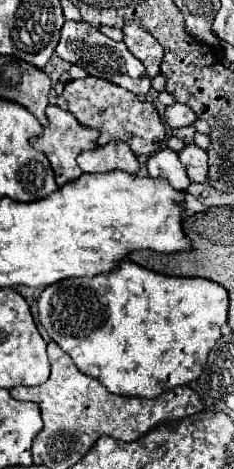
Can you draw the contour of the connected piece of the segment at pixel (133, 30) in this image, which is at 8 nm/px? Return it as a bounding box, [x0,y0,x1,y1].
[123,24,163,78]

